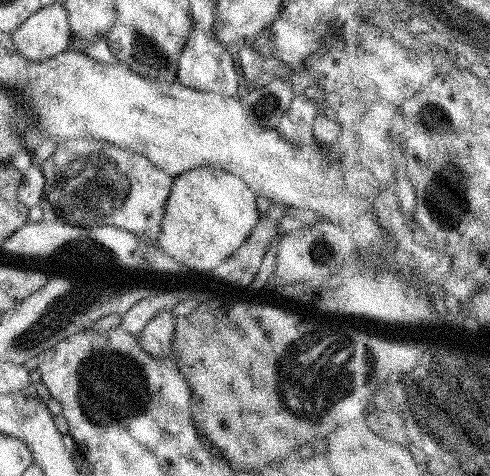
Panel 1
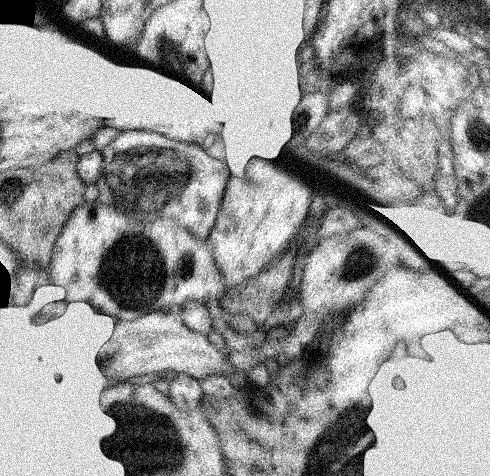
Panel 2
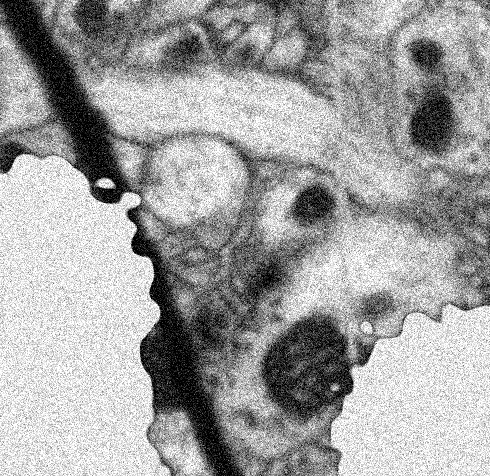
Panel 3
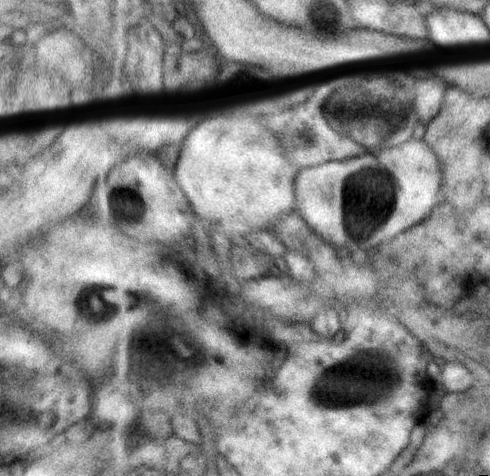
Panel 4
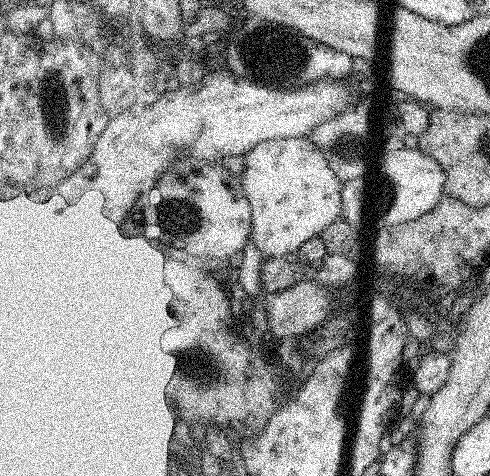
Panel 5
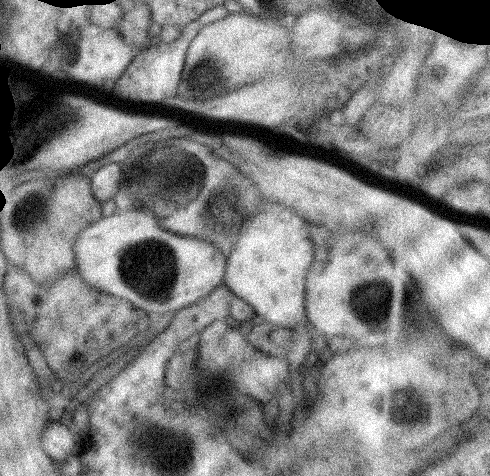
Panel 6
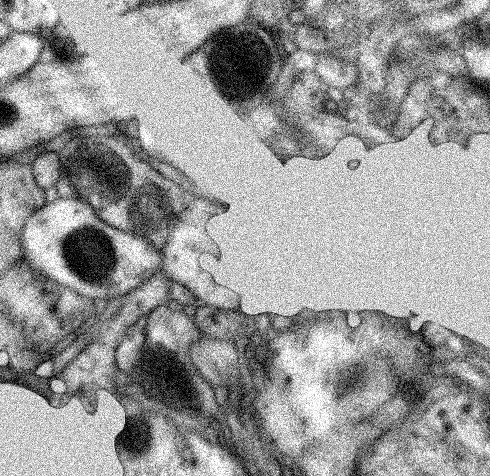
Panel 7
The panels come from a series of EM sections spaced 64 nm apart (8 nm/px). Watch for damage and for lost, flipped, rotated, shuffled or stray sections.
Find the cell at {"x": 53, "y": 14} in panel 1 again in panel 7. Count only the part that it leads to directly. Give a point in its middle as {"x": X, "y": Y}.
{"x": 15, "y": 55}

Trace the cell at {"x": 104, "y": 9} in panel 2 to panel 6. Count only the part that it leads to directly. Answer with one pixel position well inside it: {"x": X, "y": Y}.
{"x": 133, "y": 23}

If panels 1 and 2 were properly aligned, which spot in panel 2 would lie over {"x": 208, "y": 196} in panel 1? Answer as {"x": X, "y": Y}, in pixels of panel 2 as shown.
{"x": 264, "y": 178}

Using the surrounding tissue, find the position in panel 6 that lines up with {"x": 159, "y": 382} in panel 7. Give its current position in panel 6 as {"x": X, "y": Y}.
{"x": 205, "y": 399}

